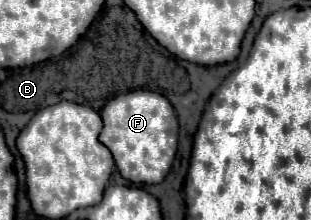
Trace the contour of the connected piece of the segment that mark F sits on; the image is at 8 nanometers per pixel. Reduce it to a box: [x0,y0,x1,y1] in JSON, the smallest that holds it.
[99,89,179,183]

